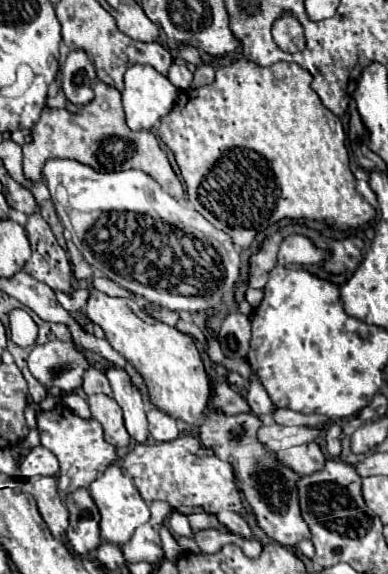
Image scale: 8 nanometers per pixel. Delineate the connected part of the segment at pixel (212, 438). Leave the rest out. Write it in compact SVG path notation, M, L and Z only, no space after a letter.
M215 413L205 417L199 425L199 439L203 447L211 449L219 459L231 463L235 485L241 489L247 503L251 505L257 525L283 547L293 547L299 541L311 537L299 509L297 481L301 479L301 475L293 473L293 469L289 469L287 465L281 465L275 459L275 453L265 449L265 445L257 441L259 427L261 419L255 413L247 413L247 417L227 417L223 413Z

